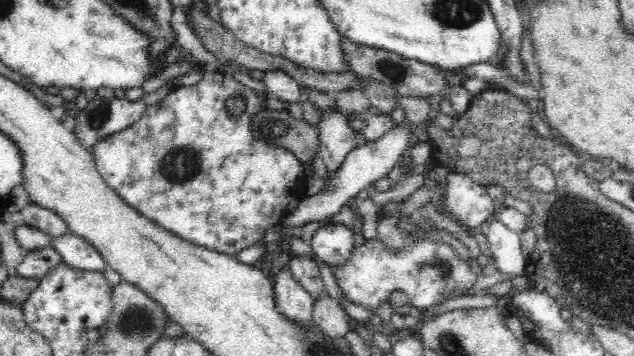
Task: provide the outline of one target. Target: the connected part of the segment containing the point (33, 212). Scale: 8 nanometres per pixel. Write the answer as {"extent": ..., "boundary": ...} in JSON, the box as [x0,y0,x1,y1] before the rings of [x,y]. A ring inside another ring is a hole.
{"extent":[18,203,71,238],"boundary":[[[33,203],[24,207],[18,216],[22,223],[34,226],[53,238],[71,233],[68,224],[57,213]]]}

